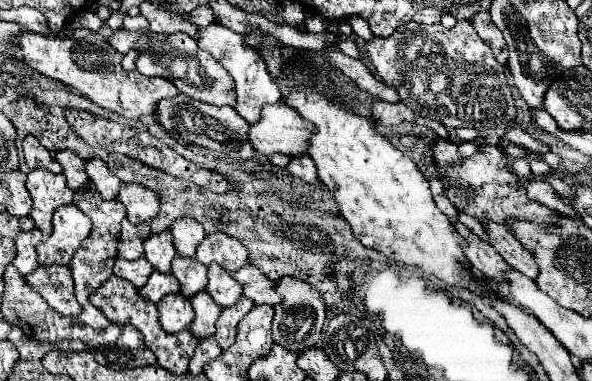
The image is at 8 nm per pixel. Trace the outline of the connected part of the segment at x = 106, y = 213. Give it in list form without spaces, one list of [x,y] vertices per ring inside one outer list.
[[[88,180],[88,184],[84,184],[84,188],[80,188],[80,192],[74,192],[74,206],[78,210],[82,210],[92,220],[90,236],[80,244],[80,248],[74,252],[74,256],[70,260],[70,270],[74,276],[74,284],[76,284],[74,294],[76,294],[78,302],[82,304],[82,312],[92,312],[88,316],[88,324],[92,328],[106,328],[106,326],[110,326],[110,320],[96,306],[92,306],[88,296],[104,280],[108,280],[112,276],[112,266],[114,266],[114,260],[118,256],[116,246],[118,246],[118,238],[120,238],[120,222],[126,218],[126,208],[120,200],[102,200],[102,196],[98,194],[92,180]]]

